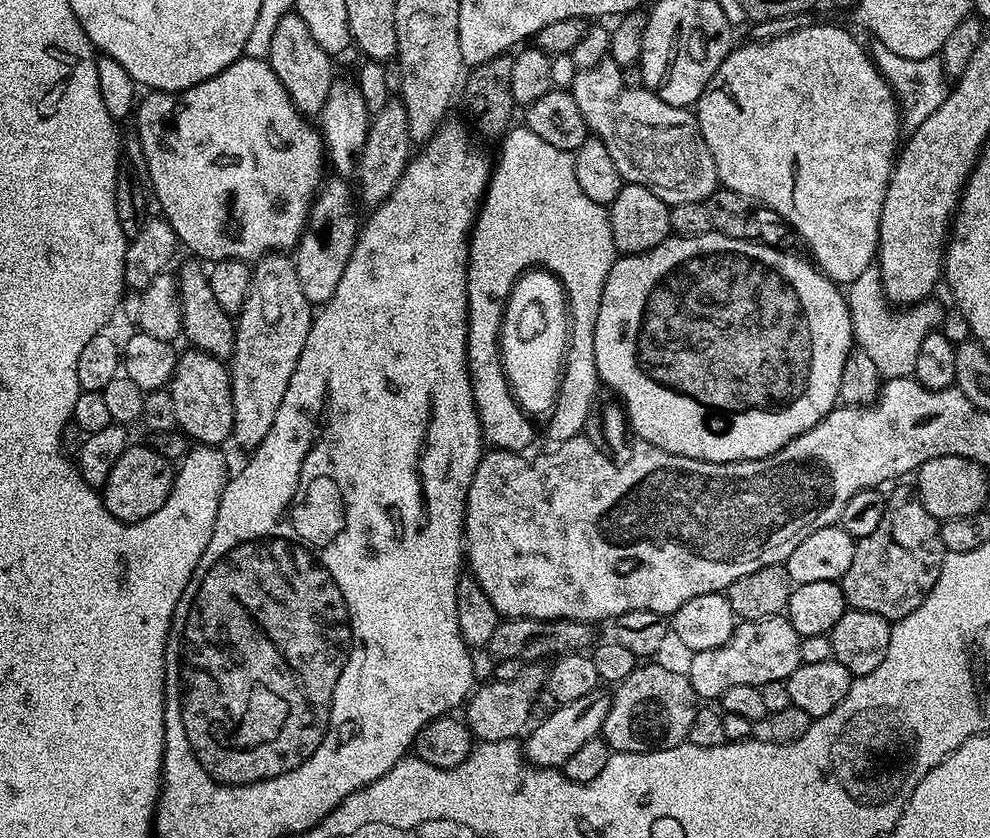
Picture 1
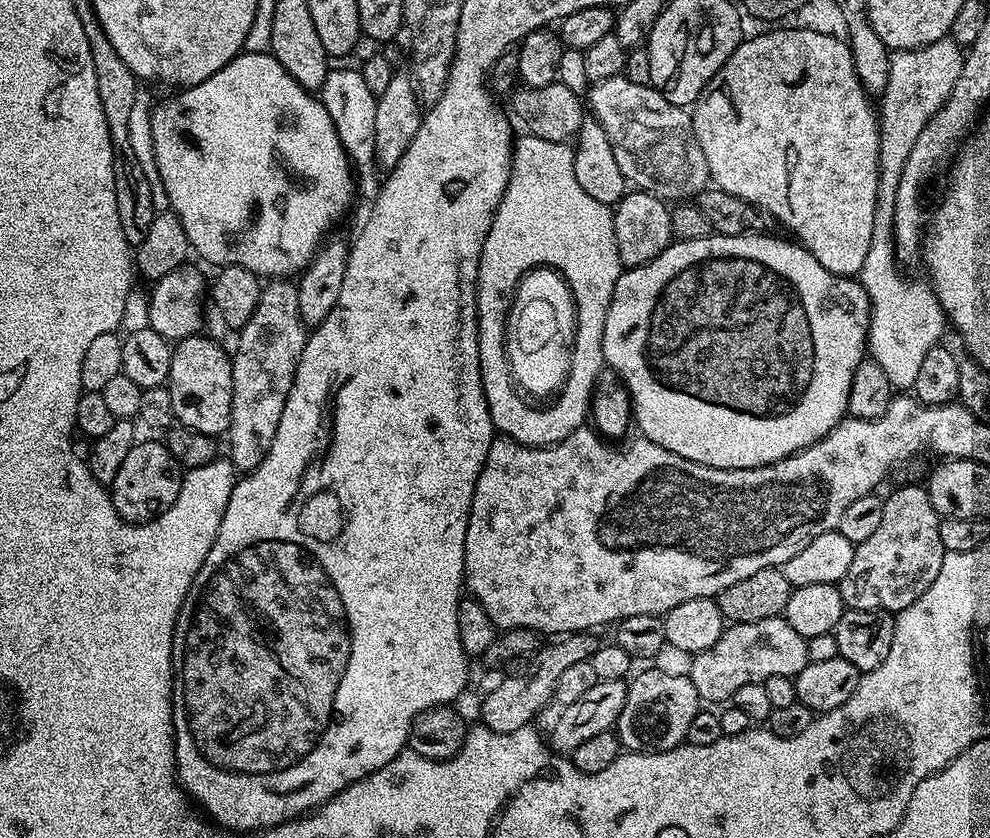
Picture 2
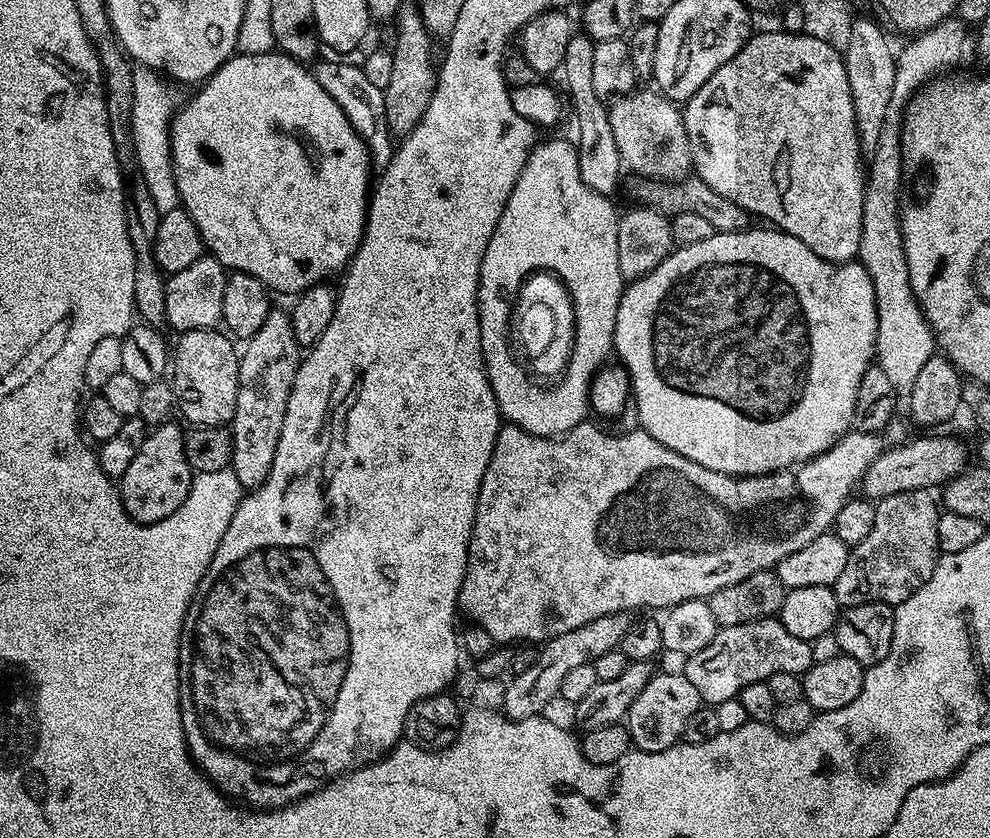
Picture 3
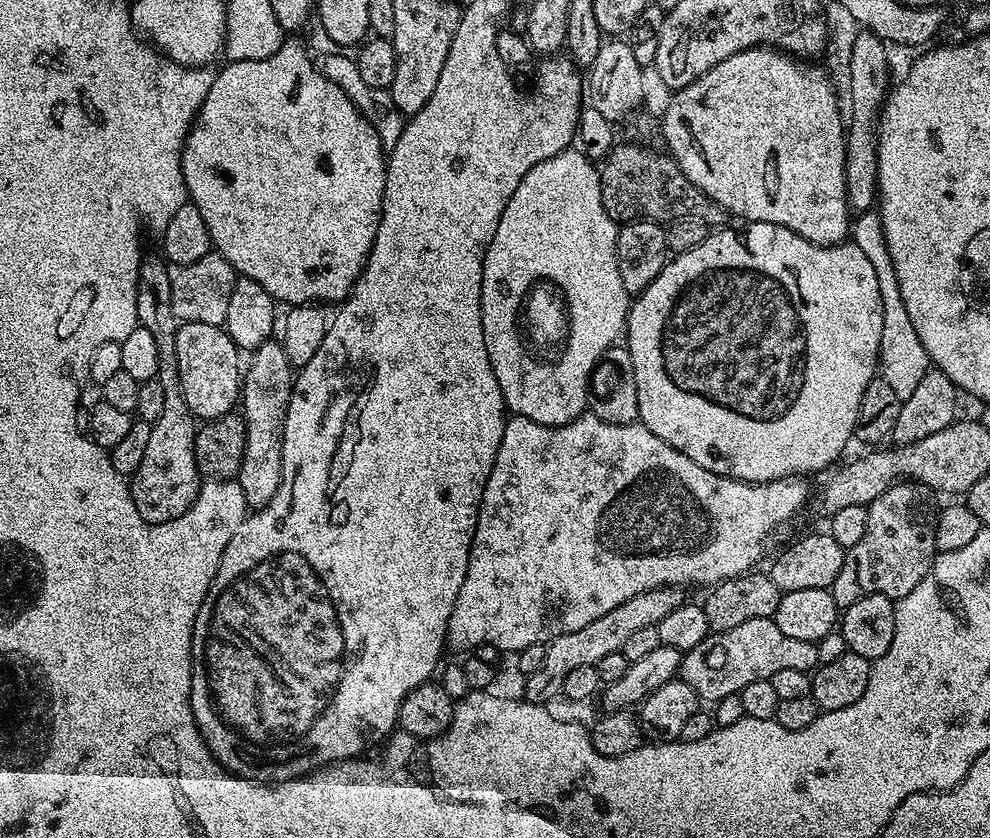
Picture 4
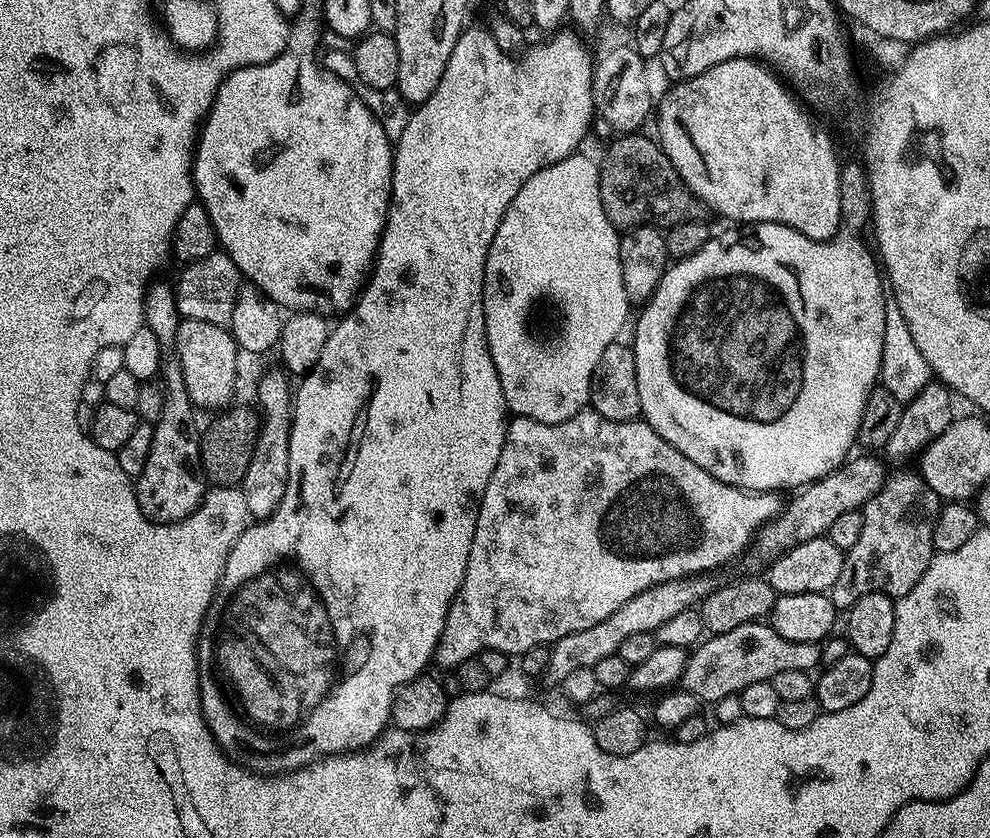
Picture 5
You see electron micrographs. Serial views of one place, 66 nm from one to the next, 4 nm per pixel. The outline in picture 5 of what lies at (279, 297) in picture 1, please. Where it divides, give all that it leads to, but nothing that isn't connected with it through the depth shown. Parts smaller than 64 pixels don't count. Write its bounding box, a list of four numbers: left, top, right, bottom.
[242,370,294,522]

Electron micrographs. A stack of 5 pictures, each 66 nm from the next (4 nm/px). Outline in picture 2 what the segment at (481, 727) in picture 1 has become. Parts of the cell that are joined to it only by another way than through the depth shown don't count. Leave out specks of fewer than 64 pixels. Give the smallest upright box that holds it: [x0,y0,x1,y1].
[479,631,598,732]

